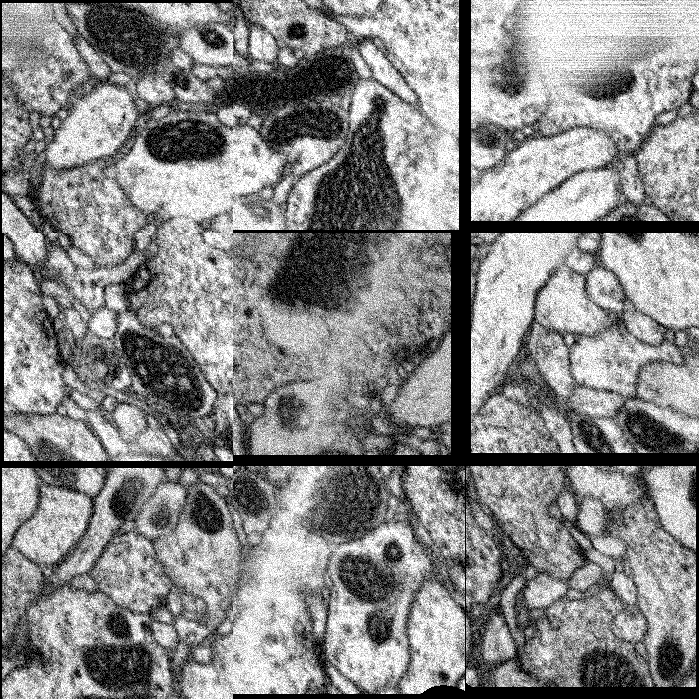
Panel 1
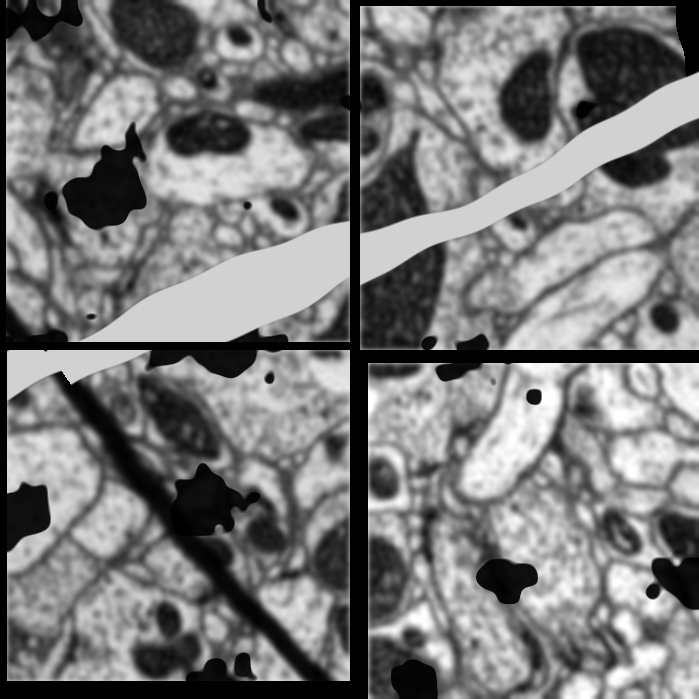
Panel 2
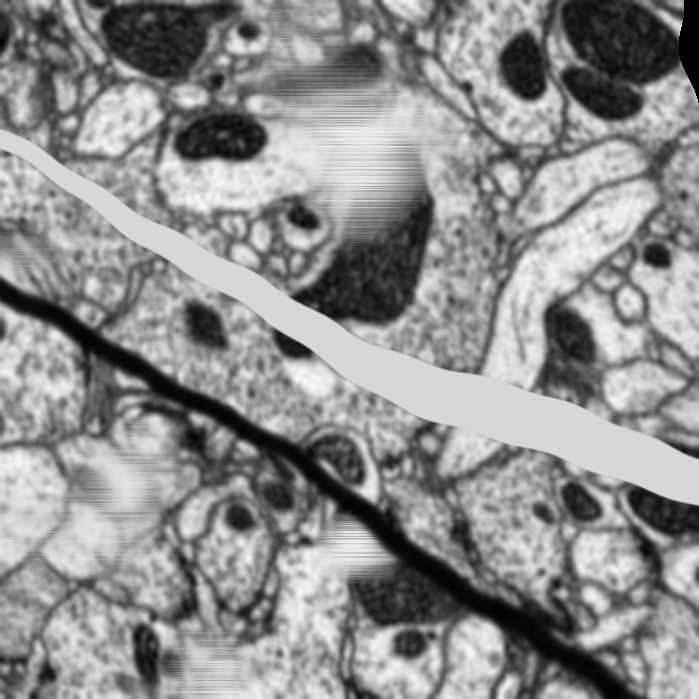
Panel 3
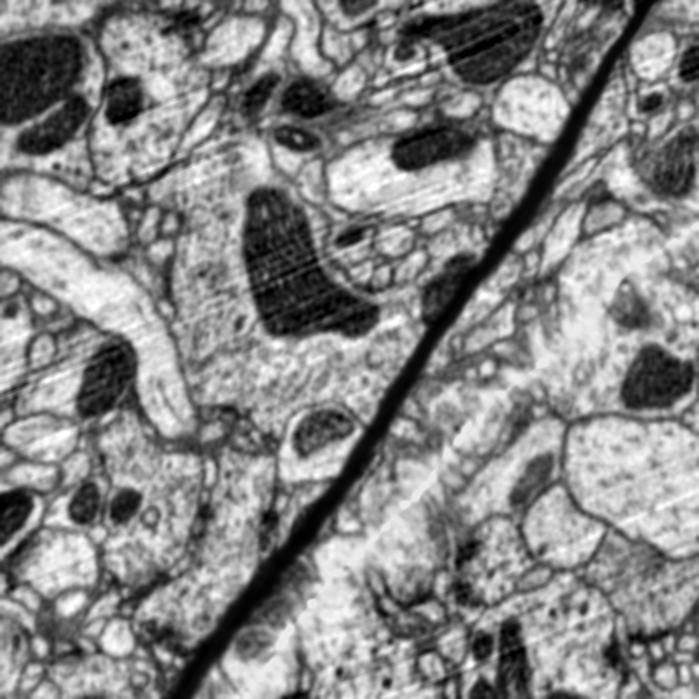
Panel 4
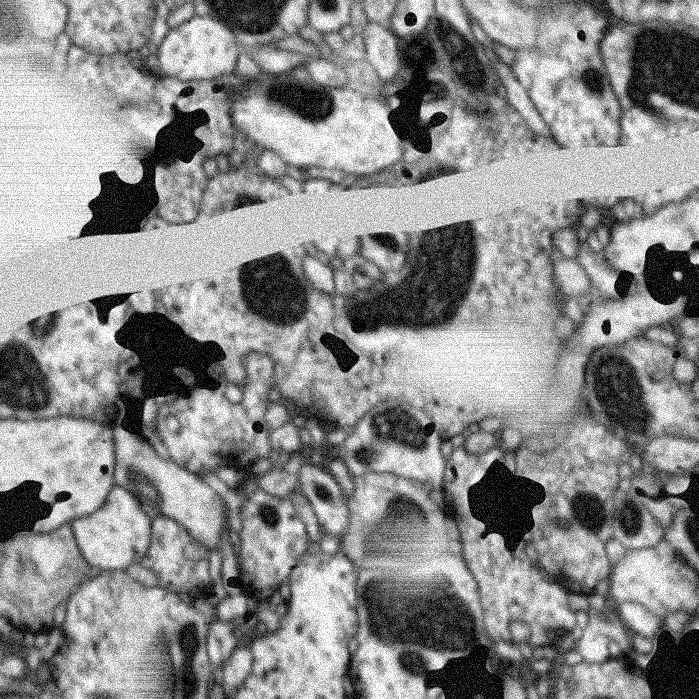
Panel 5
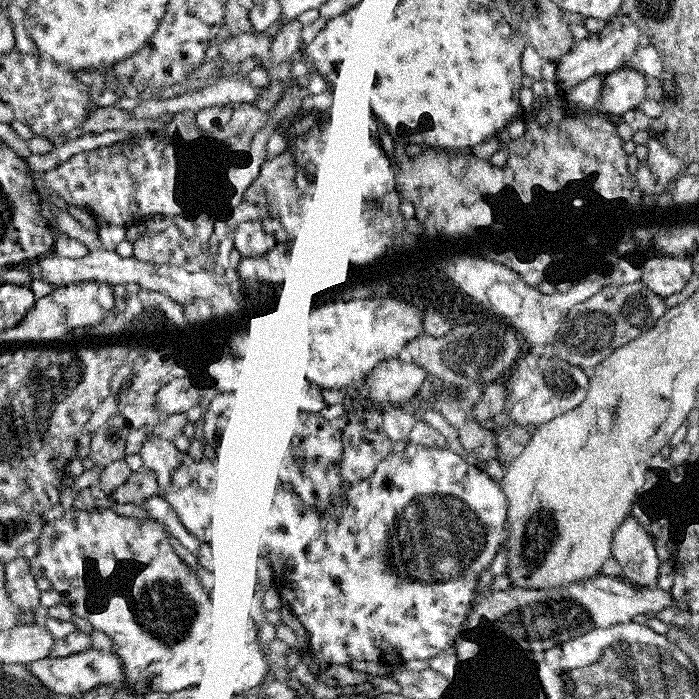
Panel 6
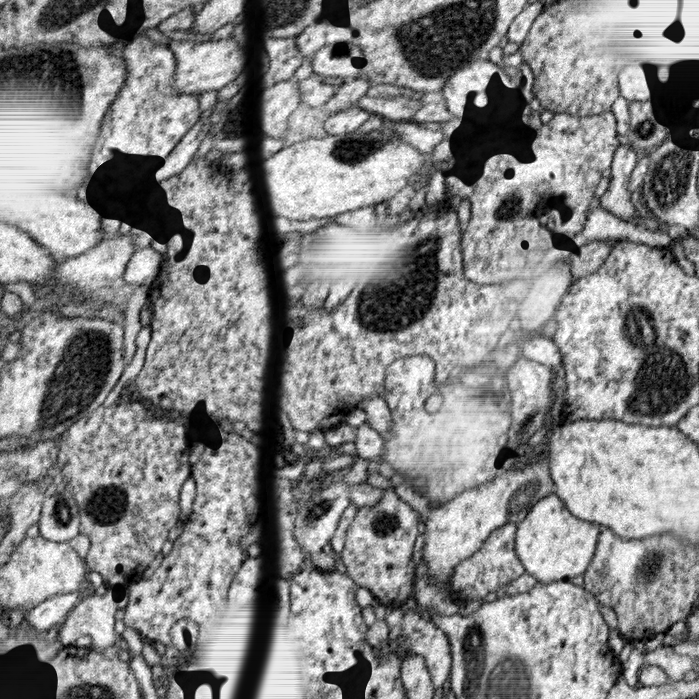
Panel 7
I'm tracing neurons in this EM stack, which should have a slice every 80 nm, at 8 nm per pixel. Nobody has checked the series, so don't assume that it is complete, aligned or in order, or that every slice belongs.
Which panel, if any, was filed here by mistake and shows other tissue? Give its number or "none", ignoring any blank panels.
6

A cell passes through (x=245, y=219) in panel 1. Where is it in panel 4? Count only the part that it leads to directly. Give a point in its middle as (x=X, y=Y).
(x=349, y=243)

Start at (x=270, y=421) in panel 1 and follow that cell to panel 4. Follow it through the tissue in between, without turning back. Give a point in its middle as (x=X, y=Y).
(x=322, y=443)

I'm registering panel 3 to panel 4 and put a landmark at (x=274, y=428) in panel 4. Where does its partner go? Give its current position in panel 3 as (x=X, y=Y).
(x=387, y=451)

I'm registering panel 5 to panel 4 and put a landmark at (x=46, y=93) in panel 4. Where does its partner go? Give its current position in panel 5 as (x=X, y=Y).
(x=663, y=80)

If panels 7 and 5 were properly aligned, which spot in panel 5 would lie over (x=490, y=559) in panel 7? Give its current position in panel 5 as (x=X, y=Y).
(x=180, y=553)

